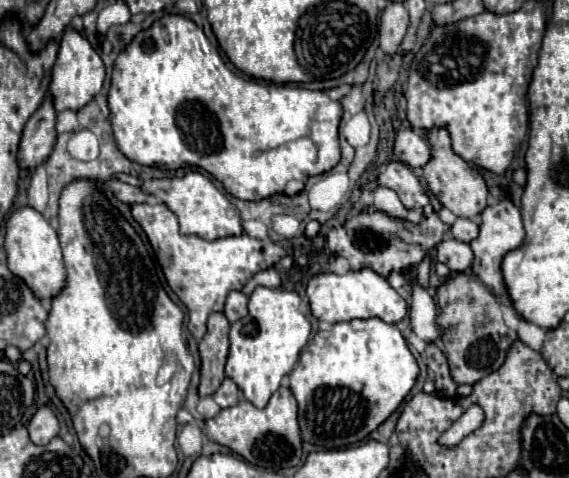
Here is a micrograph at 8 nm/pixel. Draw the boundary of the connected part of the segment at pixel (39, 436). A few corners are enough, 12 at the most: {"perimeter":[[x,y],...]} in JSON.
{"perimeter":[[40,407],[28,425],[34,445],[48,445],[60,431],[56,415]]}

